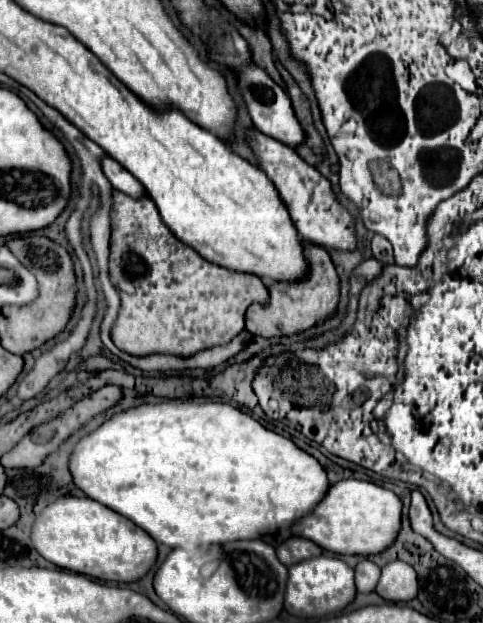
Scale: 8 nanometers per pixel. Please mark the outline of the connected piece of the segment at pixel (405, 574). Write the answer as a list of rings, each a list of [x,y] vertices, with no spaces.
[[[392,561],[382,569],[376,593],[392,603],[408,603],[418,595],[418,577],[404,561]]]

